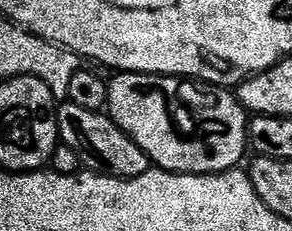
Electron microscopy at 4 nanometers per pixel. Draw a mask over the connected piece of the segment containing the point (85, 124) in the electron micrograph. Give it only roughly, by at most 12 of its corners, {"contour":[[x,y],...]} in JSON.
{"contour":[[65,101],[59,141],[81,167],[137,178],[146,152],[107,113]]}

